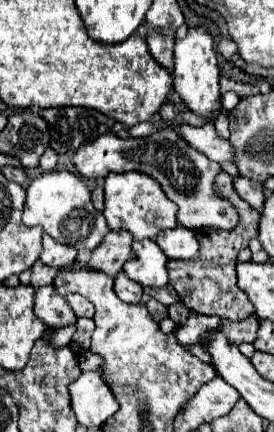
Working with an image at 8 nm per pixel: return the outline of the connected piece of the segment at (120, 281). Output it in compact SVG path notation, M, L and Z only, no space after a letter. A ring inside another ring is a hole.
M124 270L120 274L116 274L114 278L114 292L118 294L118 298L122 298L124 302L132 302L138 304L142 298L142 286L138 282L132 282Z

